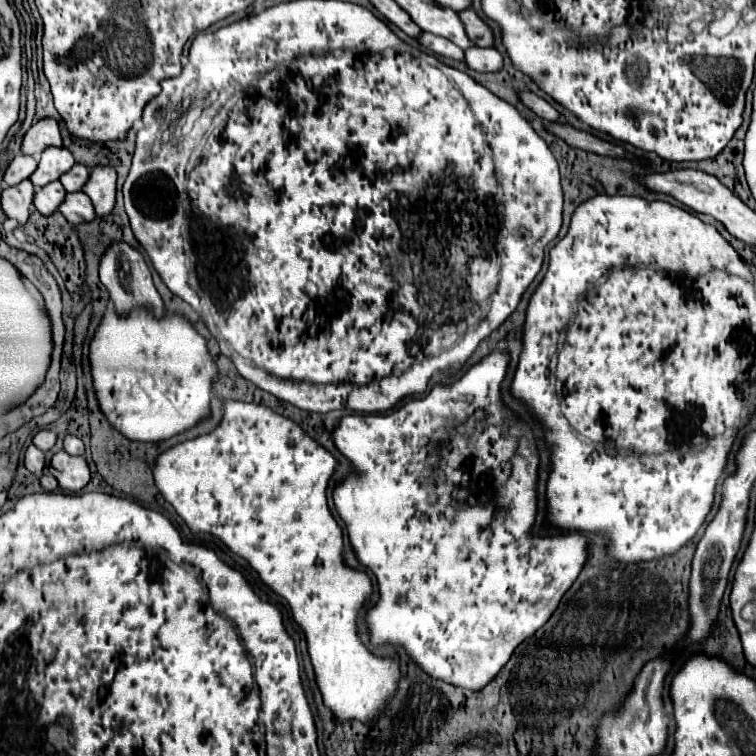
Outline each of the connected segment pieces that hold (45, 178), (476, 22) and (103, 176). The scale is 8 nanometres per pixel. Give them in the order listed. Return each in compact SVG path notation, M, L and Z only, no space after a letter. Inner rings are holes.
M49 146L45 148L45 152L39 158L39 166L33 172L33 176L29 178L33 182L33 186L43 188L45 184L59 180L61 174L65 174L67 170L71 170L71 166L75 164L71 152L67 148L55 148Z
M469 8L469 10L463 10L459 12L463 24L465 24L465 30L469 34L469 38L479 46L479 48L489 48L493 46L493 32L491 28Z
M97 166L91 170L83 192L91 198L97 216L105 216L115 206L115 180L117 172L111 166Z

